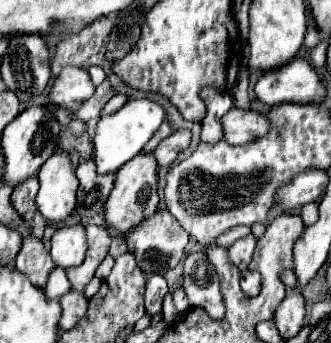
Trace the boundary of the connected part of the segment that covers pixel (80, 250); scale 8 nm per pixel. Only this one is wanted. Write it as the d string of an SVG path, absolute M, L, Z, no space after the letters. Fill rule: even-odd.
M83 224L59 228L51 238L51 258L59 268L75 268L85 260L85 228Z

